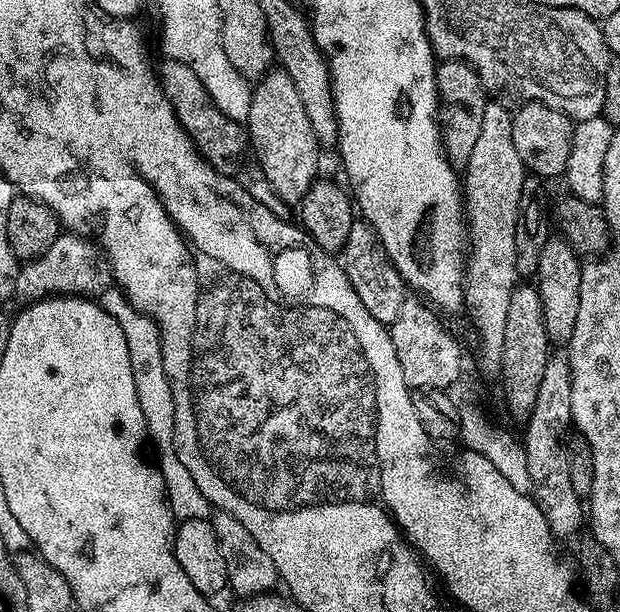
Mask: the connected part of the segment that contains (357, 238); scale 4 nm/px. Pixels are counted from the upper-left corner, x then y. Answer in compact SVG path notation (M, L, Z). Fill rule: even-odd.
M363 222L352 223L350 238L346 238L342 253L342 267L350 286L354 286L354 294L362 298L362 306L366 306L368 313L380 324L392 325L394 318L398 318L398 310L402 310L404 305L406 285L370 225Z

